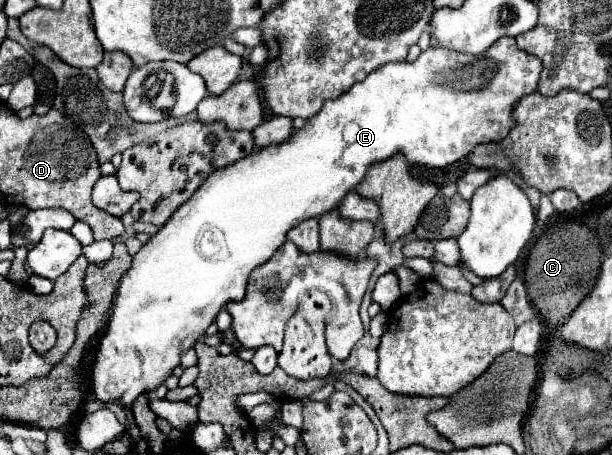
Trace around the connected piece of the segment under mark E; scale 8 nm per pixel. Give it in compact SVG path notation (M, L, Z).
M501 38L497 40L487 52L479 54L479 56L469 56L469 54L455 54L455 52L449 52L445 48L429 48L425 50L415 62L397 62L397 64L385 64L383 68L379 68L377 72L373 72L369 78L365 78L363 82L357 82L351 86L349 92L341 94L337 100L329 100L325 102L325 106L321 108L319 114L315 114L313 118L309 118L307 126L301 128L301 130L295 130L293 136L289 140L285 140L283 144L271 144L267 148L261 148L257 152L251 152L249 156L237 160L235 164L231 166L225 166L225 168L219 168L215 172L211 172L205 180L205 184L201 184L201 188L169 218L169 222L155 234L151 236L151 240L135 254L133 258L133 264L131 268L125 272L125 276L121 278L121 284L117 288L117 294L115 294L115 300L113 300L113 308L109 312L109 324L107 324L107 330L105 330L105 336L101 340L101 346L99 346L99 352L95 356L95 364L93 364L93 372L91 372L91 380L93 380L93 394L97 400L101 402L117 402L121 400L127 408L131 408L133 400L143 394L143 392L153 392L161 382L165 382L165 378L171 374L171 370L175 366L179 366L181 362L181 356L197 342L205 336L205 330L207 326L215 320L215 316L219 314L219 310L231 302L231 300L243 300L245 298L245 292L247 292L247 284L249 284L249 276L255 268L259 268L261 264L265 264L275 252L279 246L283 246L283 242L287 240L287 232L295 226L299 226L301 222L309 220L309 218L319 218L323 216L325 212L333 210L343 198L345 194L355 188L367 168L375 162L381 162L381 160L387 160L391 158L393 154L401 152L409 164L423 164L423 166L431 166L431 168L443 168L443 166L449 166L449 164L455 164L459 162L461 158L465 158L477 144L483 144L483 142L501 142L509 130L513 128L513 108L517 104L517 100L521 100L521 96L529 94L529 92L535 92L537 90L537 84L539 84L539 74L541 74L541 60L537 56L531 56L531 54L525 54L523 50L517 48L515 40L513 38Z

